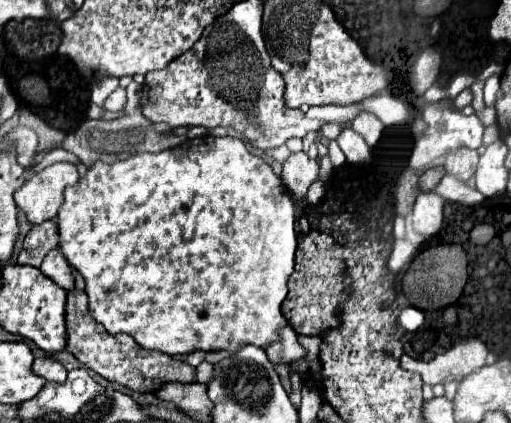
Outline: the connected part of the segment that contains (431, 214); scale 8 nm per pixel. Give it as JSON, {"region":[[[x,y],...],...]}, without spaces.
{"region":[[[435,191],[419,193],[413,207],[413,227],[417,233],[425,237],[437,235],[443,225],[443,199],[435,195]]]}

